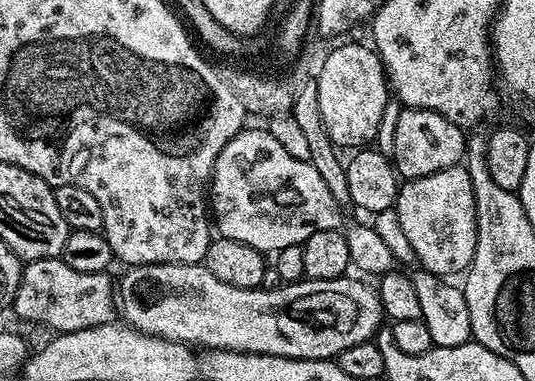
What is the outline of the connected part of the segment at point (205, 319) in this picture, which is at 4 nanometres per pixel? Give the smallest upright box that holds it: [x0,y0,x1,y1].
[115,262,383,359]

